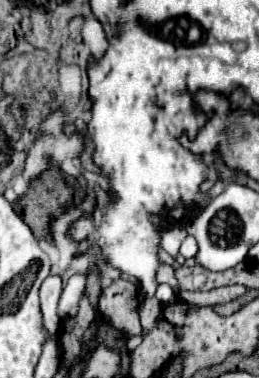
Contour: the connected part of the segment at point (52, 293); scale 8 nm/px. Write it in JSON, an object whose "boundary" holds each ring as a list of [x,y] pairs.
{"boundary":[[[48,275],[40,285],[40,301],[42,301],[42,315],[46,329],[50,333],[56,333],[60,329],[60,317],[58,317],[58,299],[62,291],[62,277],[60,275]]]}

